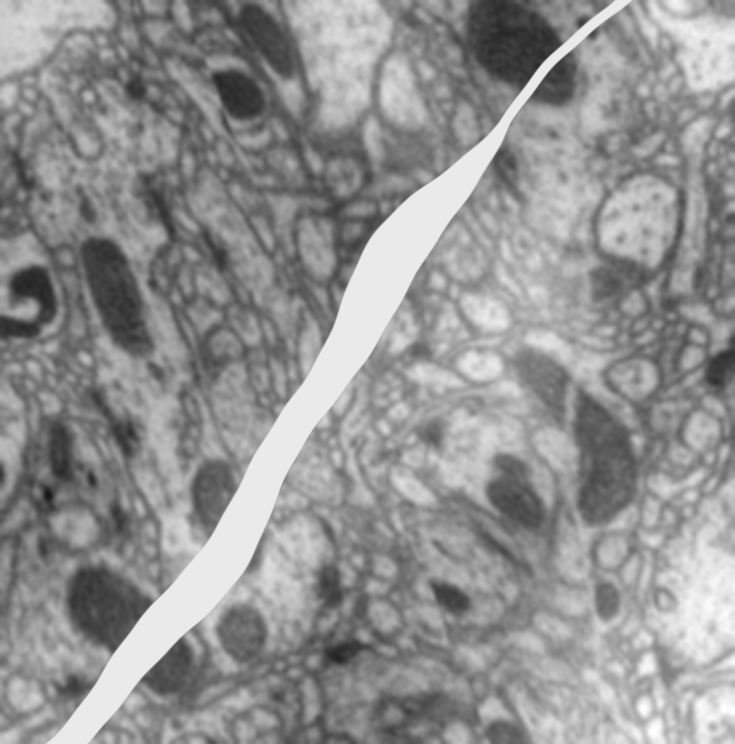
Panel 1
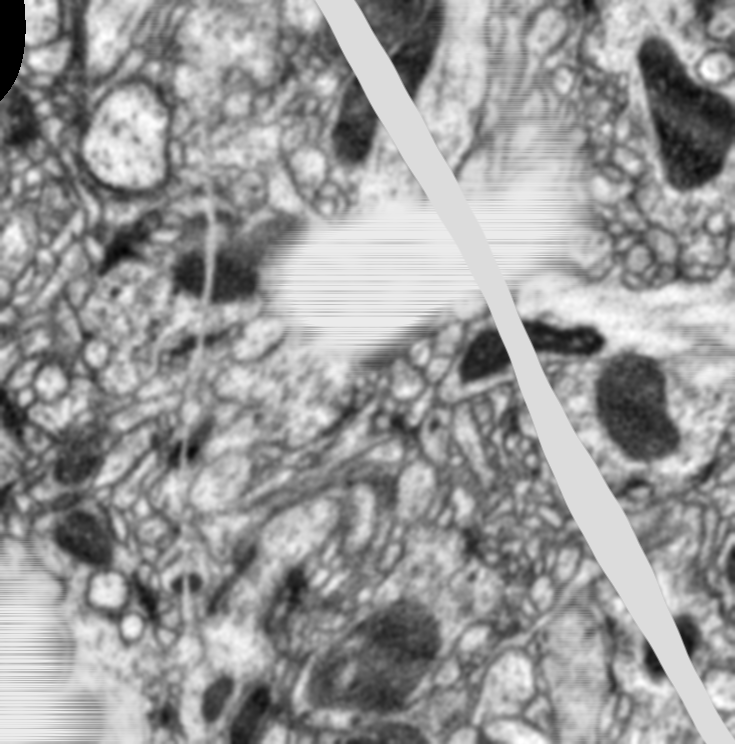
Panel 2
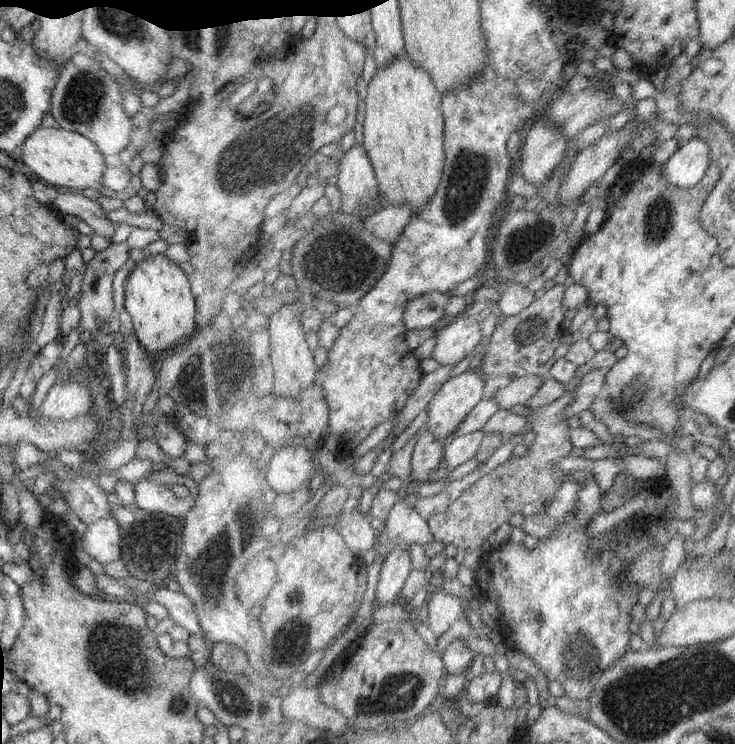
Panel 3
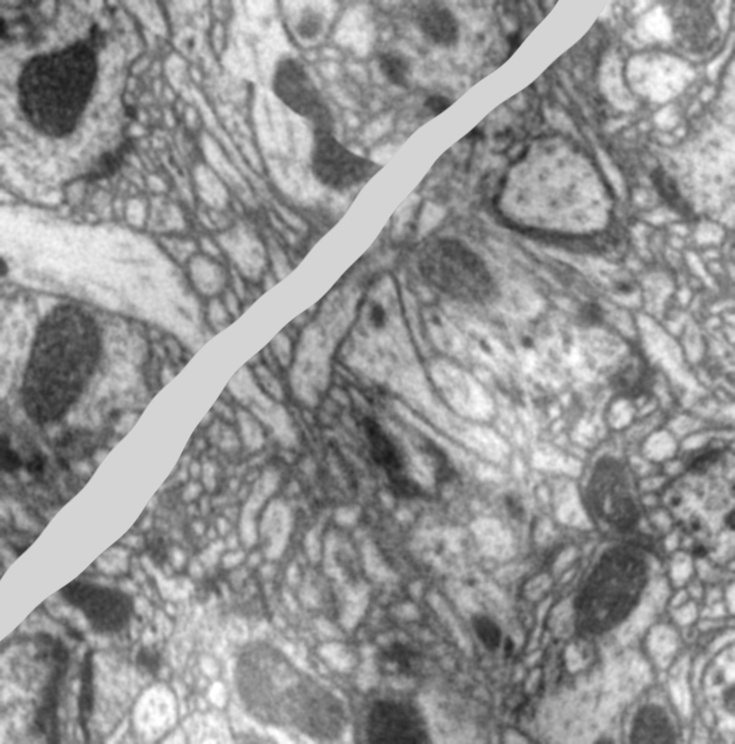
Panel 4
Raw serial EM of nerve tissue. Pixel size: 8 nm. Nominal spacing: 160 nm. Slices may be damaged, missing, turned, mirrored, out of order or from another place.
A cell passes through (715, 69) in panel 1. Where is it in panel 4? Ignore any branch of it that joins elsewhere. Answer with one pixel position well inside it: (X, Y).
(655, 78)

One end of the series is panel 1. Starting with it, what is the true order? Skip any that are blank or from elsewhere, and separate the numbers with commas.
1, 3, 4, 2

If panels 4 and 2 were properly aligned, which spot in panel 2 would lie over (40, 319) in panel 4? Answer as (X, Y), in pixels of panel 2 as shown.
(661, 379)

